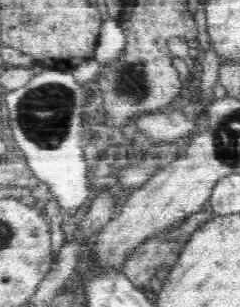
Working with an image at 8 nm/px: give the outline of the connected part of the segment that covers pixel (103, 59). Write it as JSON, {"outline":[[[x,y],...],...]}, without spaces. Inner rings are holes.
{"outline":[[[107,18],[102,21],[98,42],[94,49],[94,58],[101,64],[111,64],[112,60],[121,55],[126,38],[120,26],[120,20]]]}

